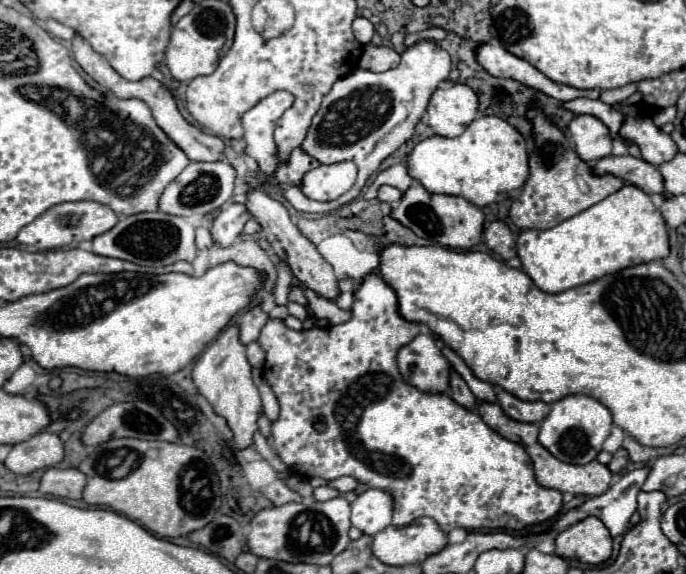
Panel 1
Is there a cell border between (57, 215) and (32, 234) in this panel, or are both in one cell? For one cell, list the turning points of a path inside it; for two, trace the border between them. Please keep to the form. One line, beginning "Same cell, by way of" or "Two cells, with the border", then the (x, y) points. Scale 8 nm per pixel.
Same cell, by way of (42, 225)

